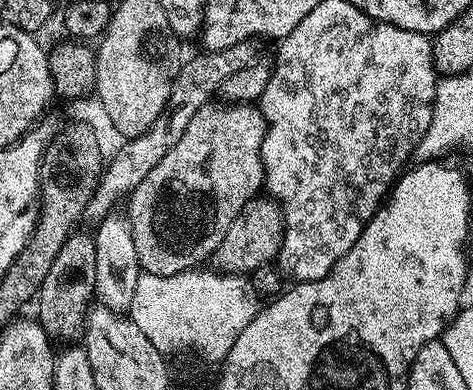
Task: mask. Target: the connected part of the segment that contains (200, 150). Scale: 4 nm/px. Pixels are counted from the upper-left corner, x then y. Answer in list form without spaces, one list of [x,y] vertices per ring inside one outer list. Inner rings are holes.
[[[210,101],[195,113],[195,117],[188,122],[183,137],[180,137],[175,145],[171,145],[171,149],[167,149],[163,161],[159,161],[159,165],[155,165],[155,169],[151,169],[151,173],[147,173],[147,177],[143,177],[143,181],[138,187],[133,188],[128,196],[129,209],[127,208],[127,216],[130,221],[131,231],[134,233],[135,250],[138,254],[138,261],[141,262],[142,272],[161,275],[183,273],[184,271],[200,268],[204,264],[201,263],[204,259],[205,262],[212,260],[215,249],[219,249],[219,241],[223,241],[227,229],[231,229],[231,221],[235,221],[235,217],[241,215],[243,205],[247,205],[247,201],[254,198],[262,190],[265,181],[265,166],[261,160],[261,142],[265,136],[265,128],[265,118],[260,106],[251,103]]]

